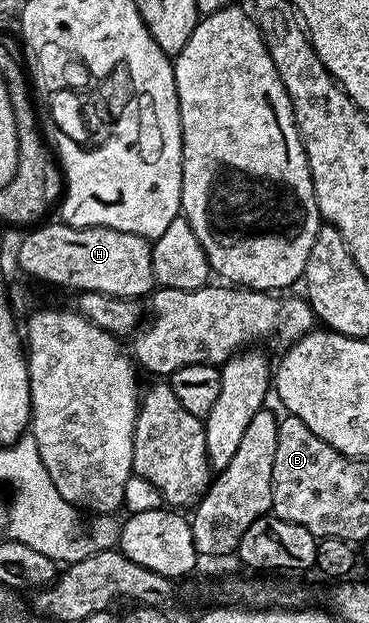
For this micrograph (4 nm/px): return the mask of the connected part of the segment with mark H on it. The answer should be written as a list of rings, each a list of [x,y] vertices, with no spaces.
[[[60,220],[48,222],[30,229],[30,234],[22,240],[21,247],[17,250],[17,262],[23,273],[50,282],[53,286],[66,286],[72,292],[90,290],[109,294],[113,298],[141,300],[145,293],[146,297],[154,289],[153,248],[150,239],[140,238],[138,234],[131,232],[119,232],[112,225],[94,224],[87,228],[75,228]]]

